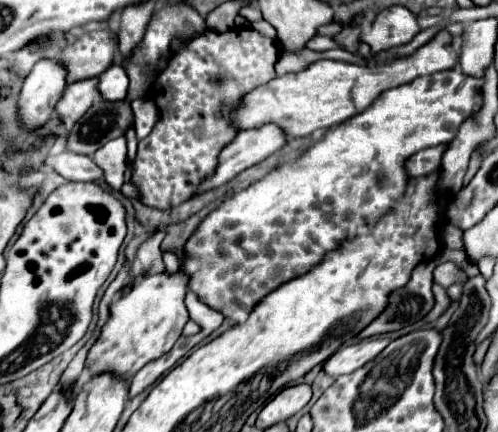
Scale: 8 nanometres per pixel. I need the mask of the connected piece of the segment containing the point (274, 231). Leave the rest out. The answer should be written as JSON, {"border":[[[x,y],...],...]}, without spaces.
{"border":[[[455,66],[455,70],[431,74],[431,78],[415,78],[411,86],[387,90],[365,114],[355,114],[355,118],[341,122],[295,162],[277,166],[261,180],[233,194],[199,224],[197,232],[185,244],[187,258],[183,270],[189,274],[189,290],[223,316],[233,316],[237,310],[251,312],[265,294],[307,272],[313,264],[321,262],[327,252],[339,248],[343,240],[355,238],[363,228],[381,218],[387,206],[403,196],[409,178],[403,170],[403,162],[423,148],[449,144],[457,136],[463,120],[471,114],[477,98],[479,82],[467,78],[459,66]]]}

